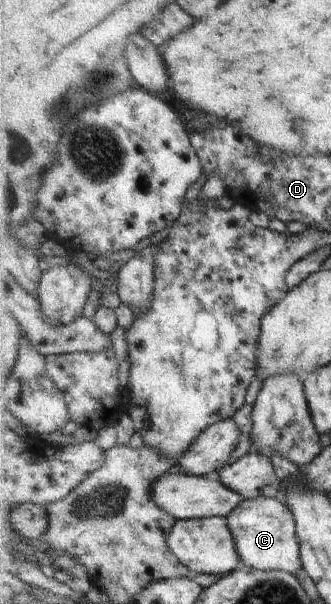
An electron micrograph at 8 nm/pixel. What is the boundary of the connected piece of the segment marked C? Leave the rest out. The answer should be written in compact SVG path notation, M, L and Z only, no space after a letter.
M279 498L245 499L227 518L243 565L262 571L287 571L295 576L304 570L294 513Z

